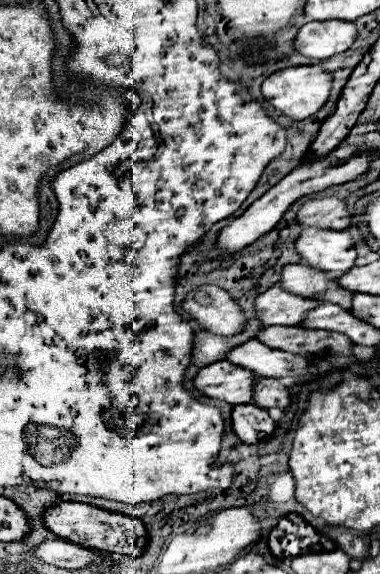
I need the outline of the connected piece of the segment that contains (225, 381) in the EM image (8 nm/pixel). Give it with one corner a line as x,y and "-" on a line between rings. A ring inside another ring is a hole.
226,360
200,368
194,378
194,388
208,398
234,406
252,402
252,374

